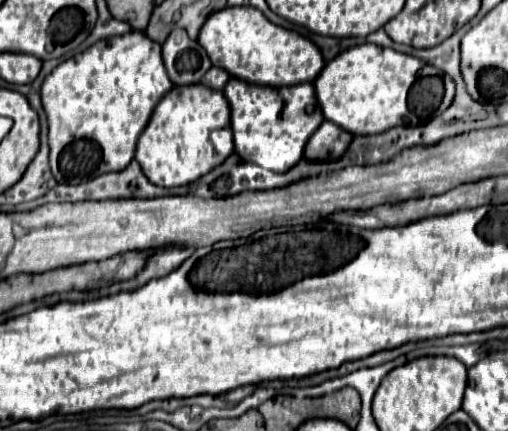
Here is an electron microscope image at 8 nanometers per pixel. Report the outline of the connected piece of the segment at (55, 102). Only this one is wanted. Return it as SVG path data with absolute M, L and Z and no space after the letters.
M142 31L110 37L94 43L84 53L60 63L42 85L42 105L48 115L50 167L58 183L78 185L98 175L122 171L134 159L136 143L146 129L158 101L172 89L162 61L162 47Z

